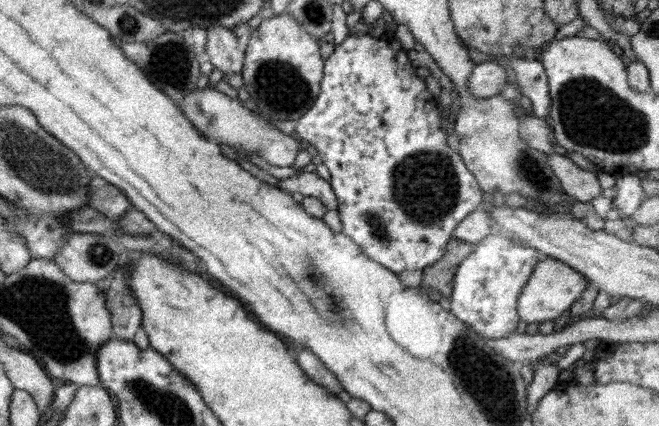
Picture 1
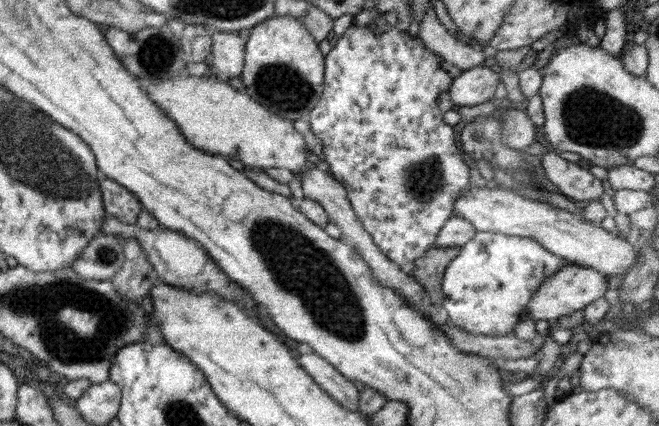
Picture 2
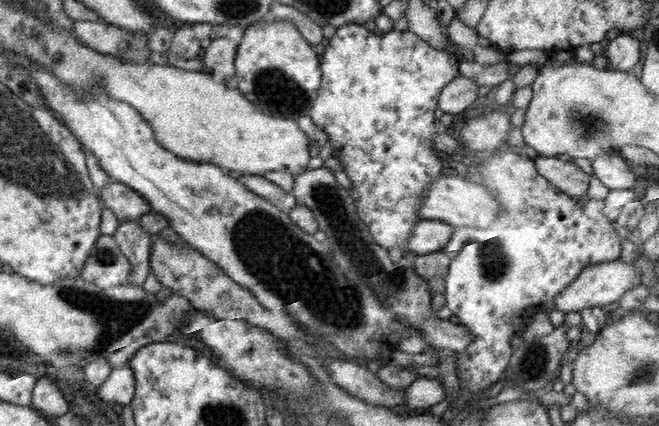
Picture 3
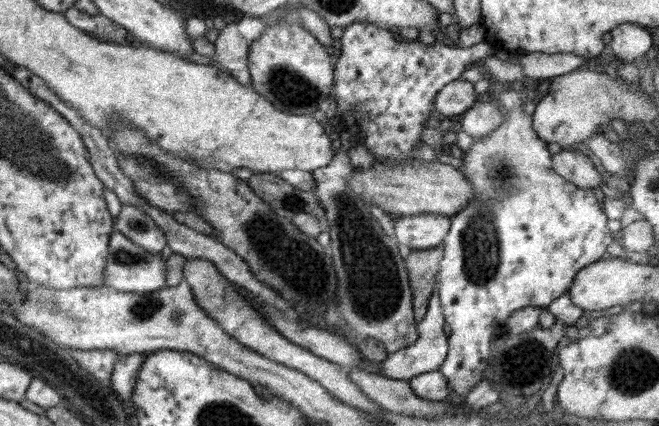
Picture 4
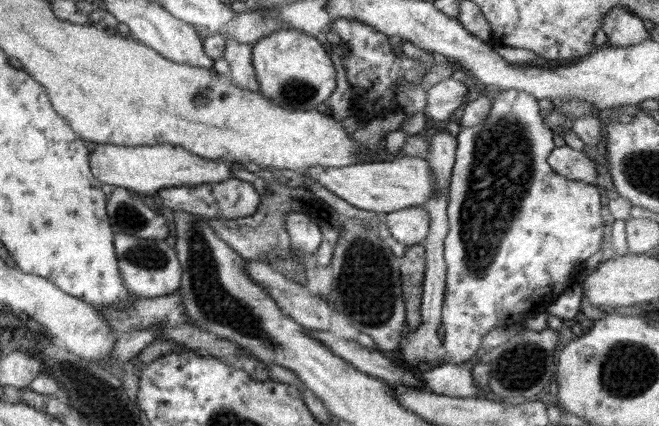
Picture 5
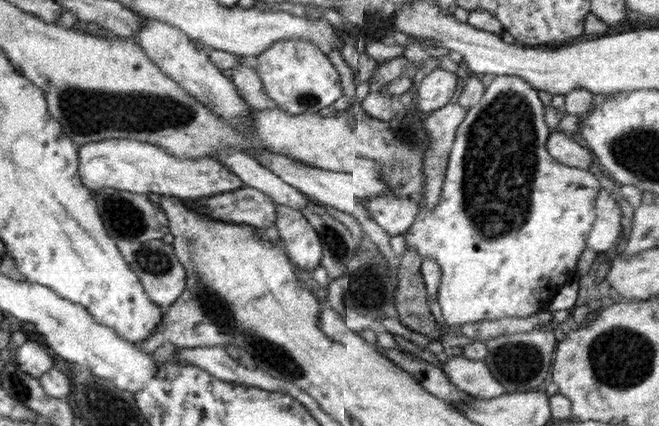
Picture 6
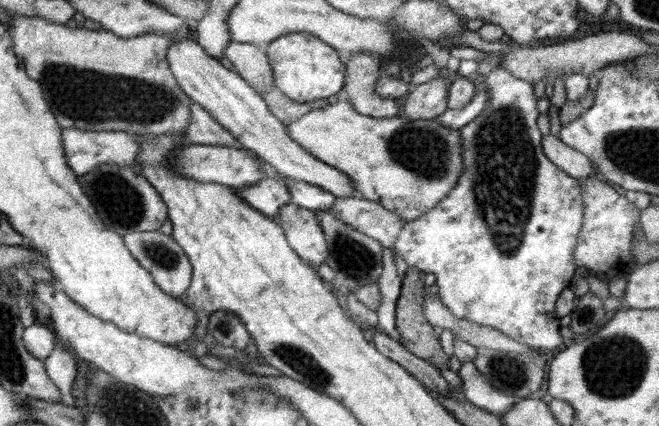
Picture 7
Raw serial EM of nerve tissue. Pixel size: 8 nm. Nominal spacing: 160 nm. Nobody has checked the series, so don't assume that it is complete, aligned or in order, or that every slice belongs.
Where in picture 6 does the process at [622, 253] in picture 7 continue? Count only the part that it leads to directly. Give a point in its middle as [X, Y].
[607, 229]

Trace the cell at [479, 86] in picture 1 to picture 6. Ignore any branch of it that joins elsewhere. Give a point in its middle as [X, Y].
[438, 88]

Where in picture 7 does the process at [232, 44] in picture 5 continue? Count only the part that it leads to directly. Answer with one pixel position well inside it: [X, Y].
[285, 109]

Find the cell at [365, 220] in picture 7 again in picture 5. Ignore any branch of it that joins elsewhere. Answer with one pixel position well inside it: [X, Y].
[409, 227]

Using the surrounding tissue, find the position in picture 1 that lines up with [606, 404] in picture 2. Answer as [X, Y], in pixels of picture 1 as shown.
[606, 404]

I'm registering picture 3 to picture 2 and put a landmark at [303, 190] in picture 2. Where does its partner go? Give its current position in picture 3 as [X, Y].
[295, 192]

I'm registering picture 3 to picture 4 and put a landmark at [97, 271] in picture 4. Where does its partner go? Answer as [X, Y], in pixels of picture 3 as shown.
[89, 273]

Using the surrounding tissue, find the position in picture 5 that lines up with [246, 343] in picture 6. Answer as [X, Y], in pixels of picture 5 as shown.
[247, 334]

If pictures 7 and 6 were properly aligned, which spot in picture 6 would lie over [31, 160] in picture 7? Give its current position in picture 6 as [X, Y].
[30, 169]

